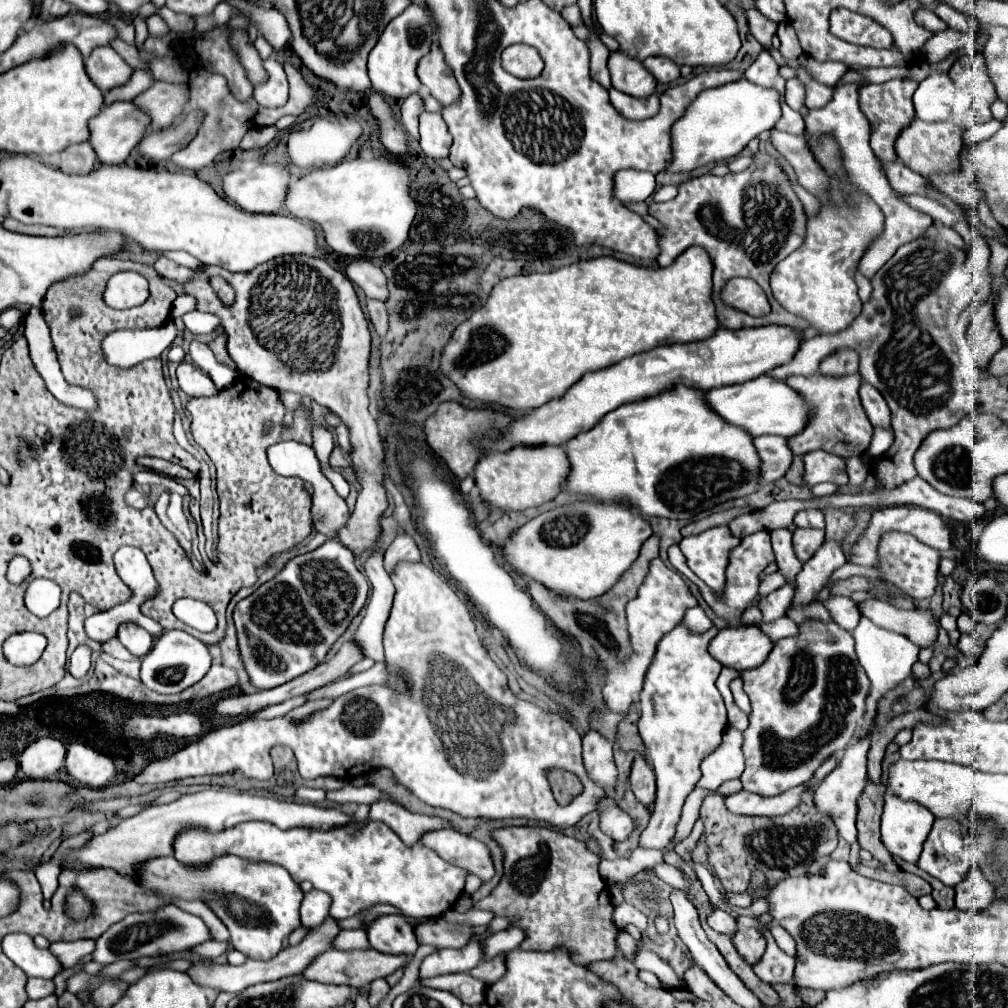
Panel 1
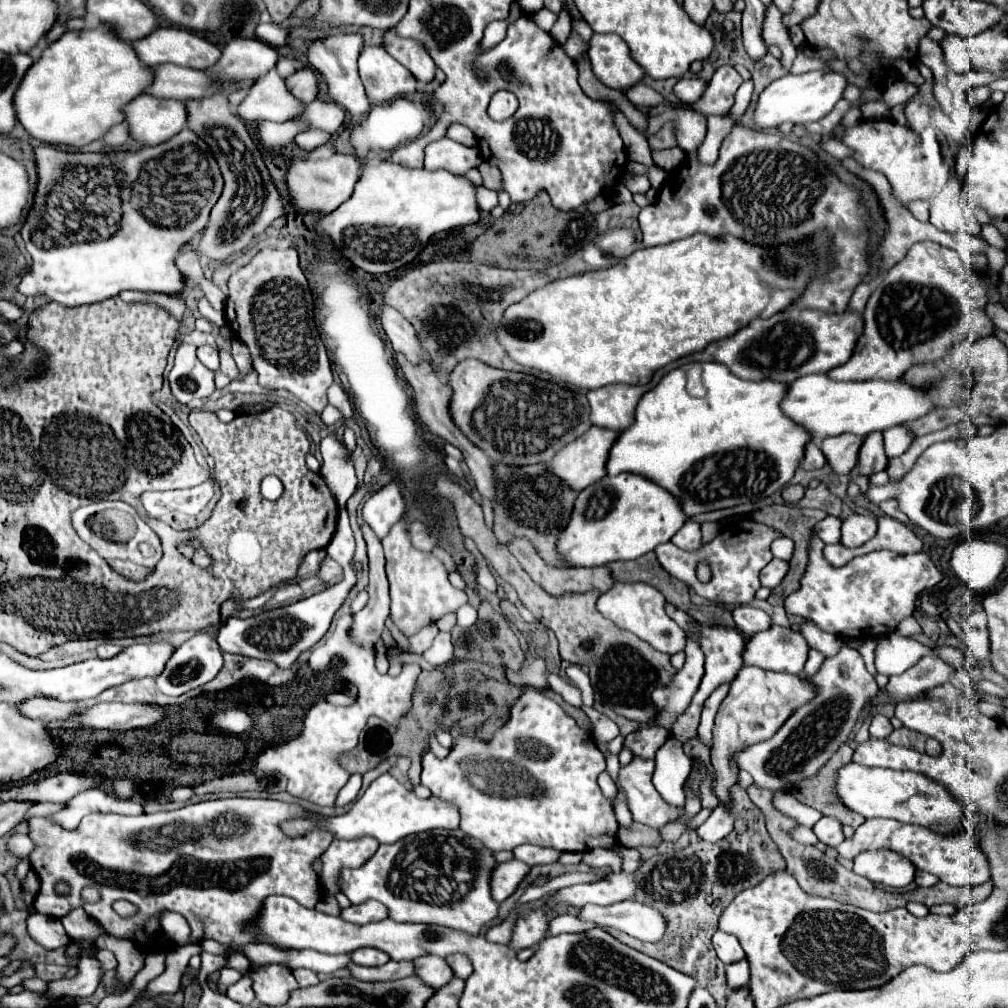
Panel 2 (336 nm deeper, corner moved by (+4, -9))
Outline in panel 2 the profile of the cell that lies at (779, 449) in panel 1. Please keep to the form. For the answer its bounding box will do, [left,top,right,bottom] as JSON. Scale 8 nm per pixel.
[800,441,826,471]

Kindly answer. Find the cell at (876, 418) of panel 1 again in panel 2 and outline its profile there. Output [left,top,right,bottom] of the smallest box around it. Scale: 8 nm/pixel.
[858,433,888,475]

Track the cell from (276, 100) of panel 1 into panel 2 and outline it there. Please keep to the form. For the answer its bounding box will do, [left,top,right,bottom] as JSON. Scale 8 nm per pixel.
[286,67,318,103]

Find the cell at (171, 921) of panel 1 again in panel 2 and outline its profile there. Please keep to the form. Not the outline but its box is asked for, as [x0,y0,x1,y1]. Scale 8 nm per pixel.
[48,955,104,997]

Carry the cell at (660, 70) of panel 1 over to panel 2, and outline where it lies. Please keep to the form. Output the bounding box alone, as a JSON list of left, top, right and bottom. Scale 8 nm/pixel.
[674,77,706,103]

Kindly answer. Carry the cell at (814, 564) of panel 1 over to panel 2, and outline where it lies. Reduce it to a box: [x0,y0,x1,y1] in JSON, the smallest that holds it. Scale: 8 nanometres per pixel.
[840,515,878,547]

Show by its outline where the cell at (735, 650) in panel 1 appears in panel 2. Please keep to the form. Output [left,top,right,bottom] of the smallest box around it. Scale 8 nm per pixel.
[742,625,808,675]

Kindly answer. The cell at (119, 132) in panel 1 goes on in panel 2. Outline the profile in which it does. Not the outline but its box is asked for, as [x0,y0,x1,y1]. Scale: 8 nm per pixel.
[124,93,186,147]

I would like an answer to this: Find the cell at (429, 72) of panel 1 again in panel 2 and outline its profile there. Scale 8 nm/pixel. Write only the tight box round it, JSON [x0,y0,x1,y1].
[384,29,436,83]

